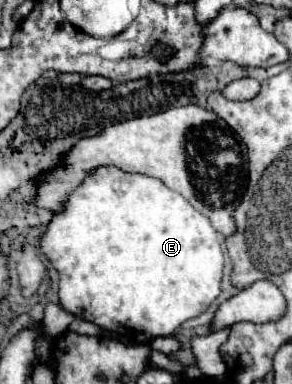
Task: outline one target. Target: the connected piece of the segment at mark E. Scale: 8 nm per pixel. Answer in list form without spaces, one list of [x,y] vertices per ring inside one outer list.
[[[116,167],[96,169],[68,197],[64,211],[54,215],[42,237],[42,253],[60,273],[61,306],[80,319],[124,335],[132,343],[172,335],[184,321],[202,315],[222,291],[224,257],[220,235],[210,225],[210,219],[160,179],[126,173]]]

